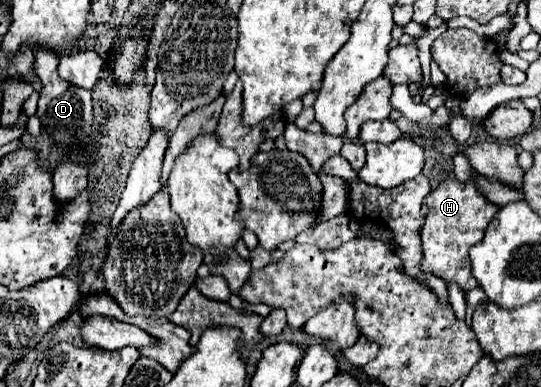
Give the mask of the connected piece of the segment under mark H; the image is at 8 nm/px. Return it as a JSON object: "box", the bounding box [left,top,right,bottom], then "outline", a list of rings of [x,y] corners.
{"box":[420,175,498,293],"outline":[[[454,175],[446,177],[442,183],[438,183],[436,189],[432,189],[424,199],[428,213],[424,217],[424,225],[420,229],[422,239],[422,271],[428,271],[436,277],[440,277],[446,283],[456,283],[464,293],[468,293],[476,283],[470,273],[470,247],[476,245],[492,221],[492,215],[496,215],[498,207],[492,203],[486,203],[486,199],[480,197],[476,185],[472,181],[458,183]]]}

